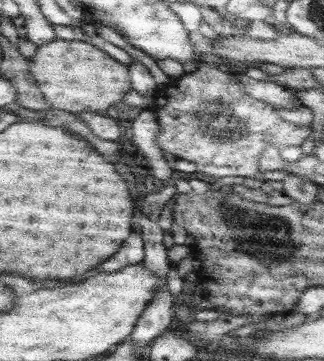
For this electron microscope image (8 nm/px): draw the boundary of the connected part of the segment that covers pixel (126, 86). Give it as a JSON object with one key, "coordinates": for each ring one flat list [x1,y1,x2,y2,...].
{"coordinates":[[54,39,34,47,27,62,28,71,40,95,52,109,68,113,102,112,122,101,130,89,128,67,86,41]]}

